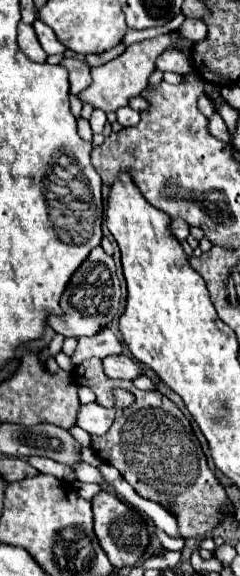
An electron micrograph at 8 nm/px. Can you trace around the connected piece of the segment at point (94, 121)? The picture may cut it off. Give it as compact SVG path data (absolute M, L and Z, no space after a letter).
M97 108L97 110L93 110L89 122L91 122L93 132L95 132L95 134L101 134L101 132L103 132L103 126L105 126L105 122L107 122L107 114Z

